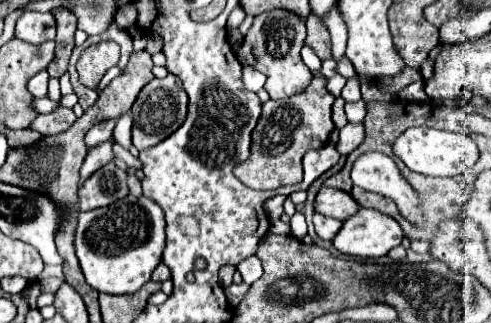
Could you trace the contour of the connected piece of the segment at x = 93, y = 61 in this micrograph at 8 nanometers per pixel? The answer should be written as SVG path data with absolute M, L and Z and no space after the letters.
M103 41L99 45L87 47L77 61L81 83L89 89L97 89L107 69L111 69L117 61L119 61L119 45L115 45L115 41Z

